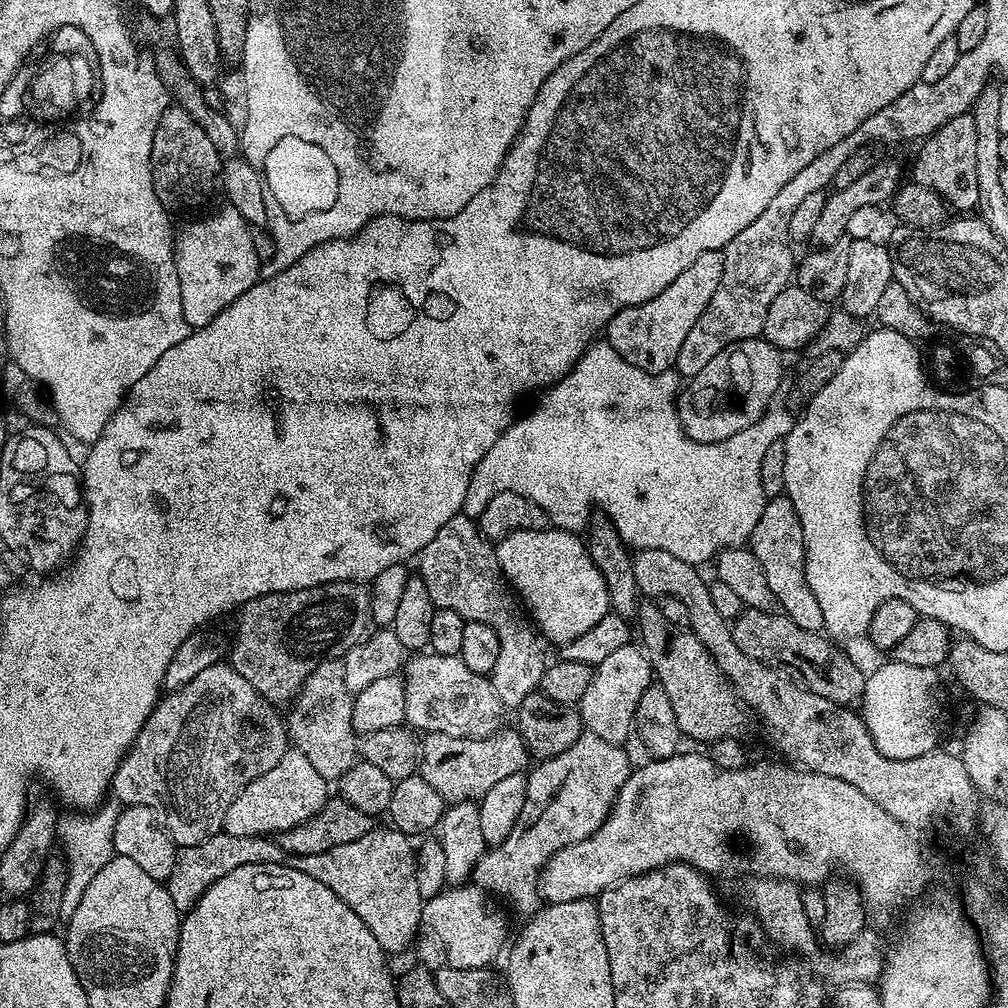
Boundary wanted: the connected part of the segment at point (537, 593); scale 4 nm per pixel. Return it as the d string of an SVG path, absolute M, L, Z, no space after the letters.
M551 526L542 530L514 530L494 548L505 580L534 621L539 635L545 641L553 640L557 646L582 638L610 610L606 582L590 558L587 543L580 538L565 528Z

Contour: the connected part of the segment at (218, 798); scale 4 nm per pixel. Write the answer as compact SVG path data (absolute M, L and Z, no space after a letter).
M221 662L214 666L206 666L206 670L199 672L191 682L186 682L186 686L182 686L177 692L168 692L157 703L156 708L150 714L150 718L146 718L142 730L136 735L136 740L133 742L132 747L122 758L122 762L118 766L110 785L111 795L119 799L121 805L124 806L129 804L150 806L156 811L160 823L163 824L177 846L189 848L195 844L201 844L206 838L219 836L224 826L226 810L230 810L230 802L234 802L237 794L247 784L254 782L254 778L266 774L266 770L272 769L273 766L278 766L282 754L289 751L290 741L288 739L286 720L283 715L279 716L276 712L279 712L277 705L271 704L266 698L262 698L262 694L258 694L258 690L254 690L254 686L250 686L250 682L246 682L246 678L242 678L242 674L238 674L238 670L234 670L231 663Z

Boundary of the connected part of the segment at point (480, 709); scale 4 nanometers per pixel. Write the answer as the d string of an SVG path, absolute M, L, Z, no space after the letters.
M416 654L402 669L406 694L405 721L413 729L427 734L450 734L454 738L481 740L501 731L506 715L503 702L494 694L494 686L488 676L479 676L462 662L459 656Z

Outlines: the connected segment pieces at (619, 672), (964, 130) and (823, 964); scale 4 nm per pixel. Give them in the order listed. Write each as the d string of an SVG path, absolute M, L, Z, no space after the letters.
M629 642L619 650L614 650L614 654L602 658L602 662L595 665L590 686L586 686L586 692L580 699L578 711L585 729L606 742L623 745L624 739L633 735L638 702L653 684L652 663L635 643Z
M964 112L958 118L950 118L919 145L920 153L912 164L911 179L938 194L949 209L968 214L978 205L978 133L971 112Z
M756 878L753 881L748 896L752 899L752 908L756 911L757 918L764 923L769 938L792 952L801 952L805 956L803 957L805 961L813 959L811 967L821 981L829 985L832 983L832 986L872 986L879 981L884 972L886 943L884 944L883 938L872 929L872 926L864 927L849 944L845 944L832 954L836 956L827 956L826 953L820 952L817 929L806 918L801 889L791 880Z

